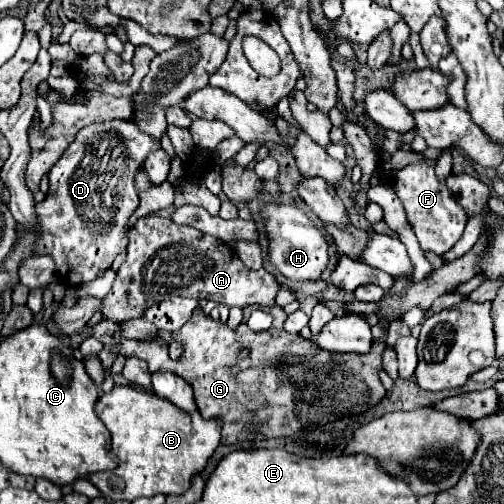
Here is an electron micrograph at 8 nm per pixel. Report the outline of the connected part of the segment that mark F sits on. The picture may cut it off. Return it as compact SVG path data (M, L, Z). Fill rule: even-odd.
M426 159L422 163L410 163L410 165L402 167L400 171L396 171L394 181L398 181L398 199L406 211L410 227L414 229L414 233L418 237L422 251L432 251L436 255L444 255L462 237L468 215L456 203L456 197L446 187L446 181L440 181L436 177L434 165L436 165L434 159Z

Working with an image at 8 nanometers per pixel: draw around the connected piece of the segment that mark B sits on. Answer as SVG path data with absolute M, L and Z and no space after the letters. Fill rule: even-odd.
M116 385L110 393L104 393L96 403L96 413L112 433L112 451L118 455L120 463L112 471L100 471L90 475L90 483L94 483L104 497L112 501L134 501L138 497L152 497L158 493L164 495L182 495L190 489L192 477L196 473L202 473L208 459L214 455L216 447L220 445L220 419L204 419L200 411L186 413L172 405L168 399L162 399L154 393L146 393L136 387L124 387Z

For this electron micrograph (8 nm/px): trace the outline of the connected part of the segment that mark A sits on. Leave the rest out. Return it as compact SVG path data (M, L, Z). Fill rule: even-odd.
M140 217L128 231L128 255L116 273L110 293L102 299L102 319L122 325L144 315L154 303L188 291L190 299L208 299L228 307L274 305L278 293L276 279L264 269L248 269L224 241L204 235L190 225L176 225L166 217Z

